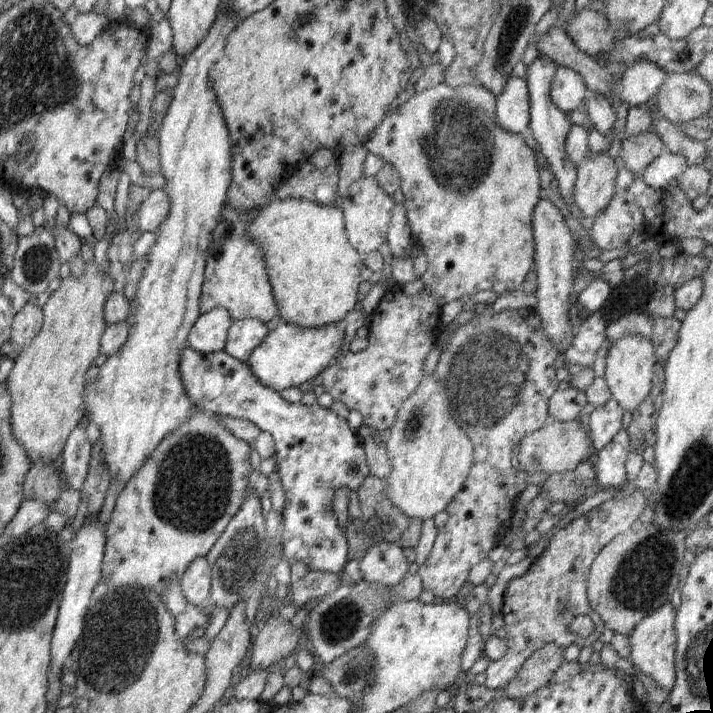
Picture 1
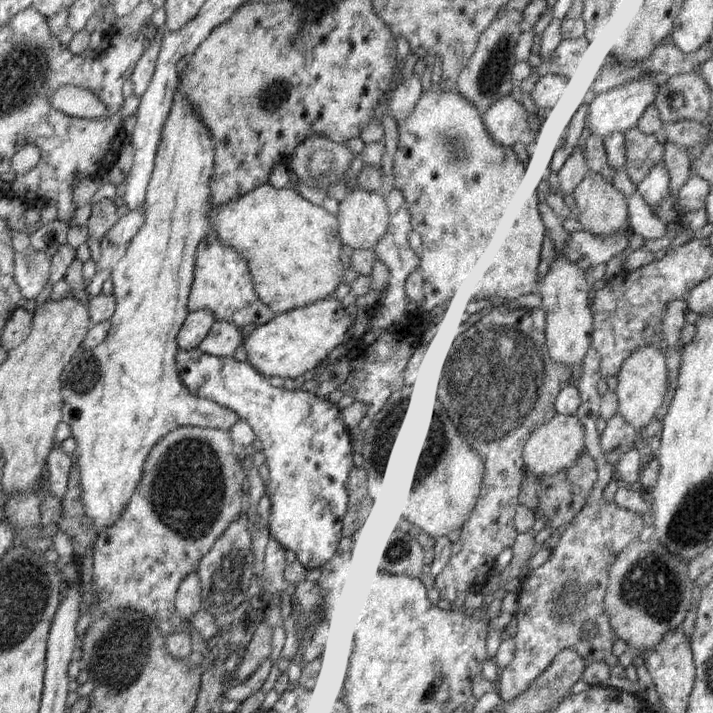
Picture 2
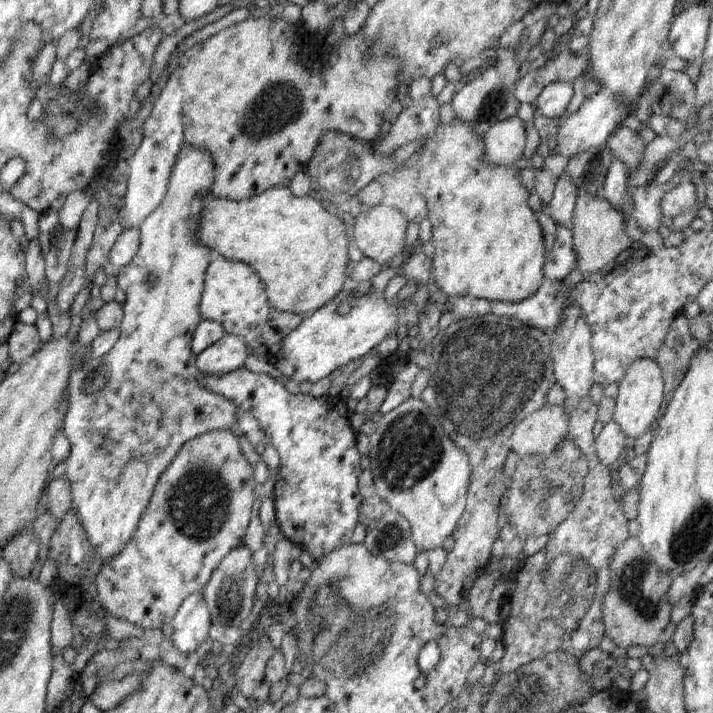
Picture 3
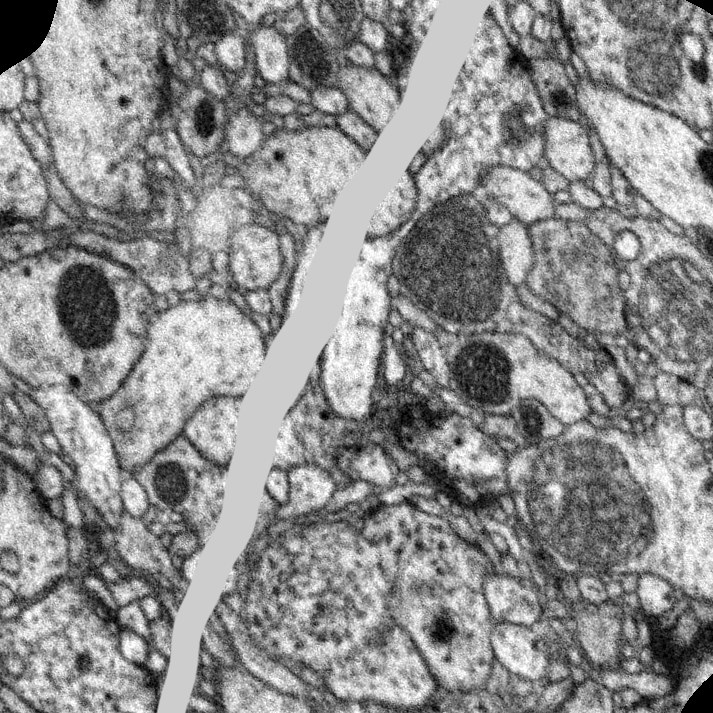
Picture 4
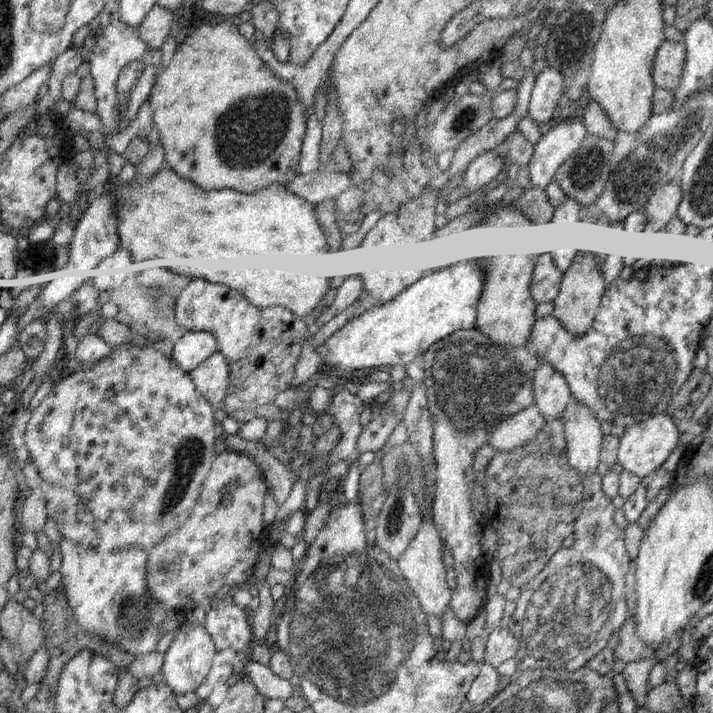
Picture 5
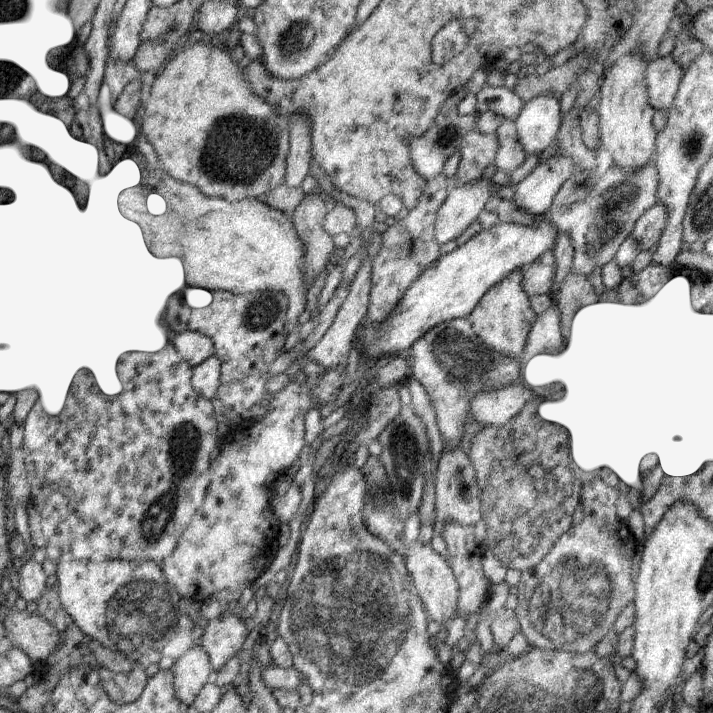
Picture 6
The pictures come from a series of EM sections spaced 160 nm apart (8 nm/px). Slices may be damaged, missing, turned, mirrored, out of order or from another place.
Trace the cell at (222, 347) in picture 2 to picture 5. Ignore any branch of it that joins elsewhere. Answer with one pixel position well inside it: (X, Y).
(211, 380)

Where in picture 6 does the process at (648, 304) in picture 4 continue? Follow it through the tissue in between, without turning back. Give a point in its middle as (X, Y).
(570, 602)

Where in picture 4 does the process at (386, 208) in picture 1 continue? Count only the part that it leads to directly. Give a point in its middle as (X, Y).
(257, 261)

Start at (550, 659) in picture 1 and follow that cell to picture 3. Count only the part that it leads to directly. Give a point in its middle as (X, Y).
(523, 702)

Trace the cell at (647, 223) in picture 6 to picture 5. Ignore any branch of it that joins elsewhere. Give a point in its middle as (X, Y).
(662, 206)

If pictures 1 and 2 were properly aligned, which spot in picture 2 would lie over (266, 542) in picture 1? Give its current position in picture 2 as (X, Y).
(257, 538)

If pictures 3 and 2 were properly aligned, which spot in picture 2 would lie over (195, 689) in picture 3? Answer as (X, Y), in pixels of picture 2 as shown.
(192, 688)

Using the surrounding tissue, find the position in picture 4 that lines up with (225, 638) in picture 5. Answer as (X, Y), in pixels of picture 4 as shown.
(537, 619)

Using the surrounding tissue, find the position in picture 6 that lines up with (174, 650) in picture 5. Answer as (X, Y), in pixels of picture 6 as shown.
(174, 643)

